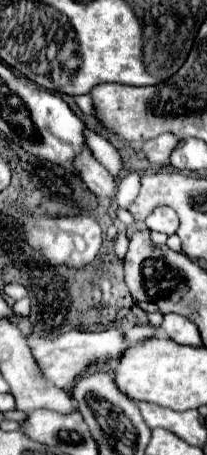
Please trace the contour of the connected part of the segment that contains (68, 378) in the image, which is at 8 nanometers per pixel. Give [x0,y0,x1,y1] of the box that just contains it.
[25,329,129,389]

